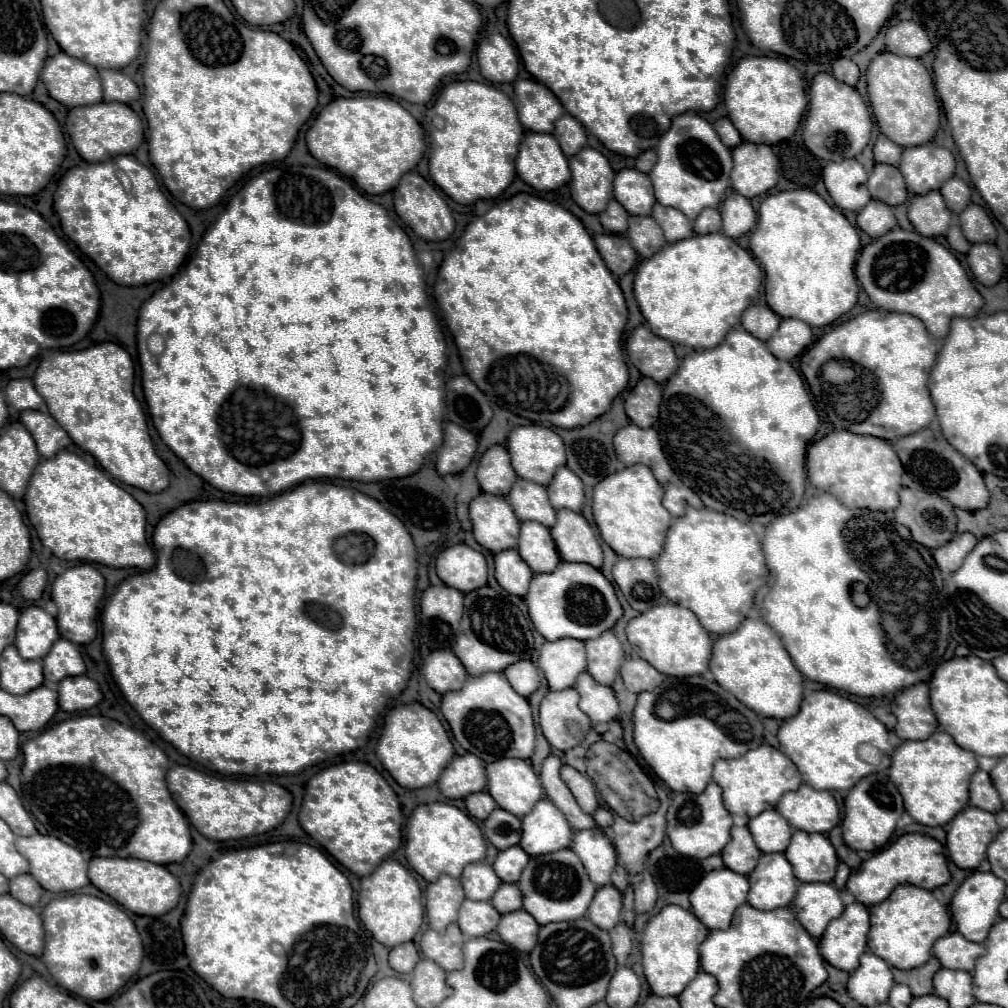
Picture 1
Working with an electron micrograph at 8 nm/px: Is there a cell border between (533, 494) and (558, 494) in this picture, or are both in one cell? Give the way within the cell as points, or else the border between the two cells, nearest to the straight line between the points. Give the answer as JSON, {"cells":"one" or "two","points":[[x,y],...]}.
{"cells":"two","points":[[546,486],[549,501],[551,502],[553,509],[555,509],[555,511],[557,512]]}

